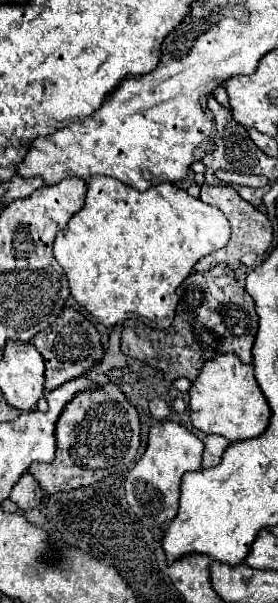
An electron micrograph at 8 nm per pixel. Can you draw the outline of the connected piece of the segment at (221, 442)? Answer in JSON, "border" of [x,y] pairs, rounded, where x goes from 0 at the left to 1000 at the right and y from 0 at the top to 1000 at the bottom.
{"border":[[[745,721],[737,748],[730,748],[730,774],[788,771],[817,741],[824,741],[824,731],[809,725],[795,725],[795,721]]]}

